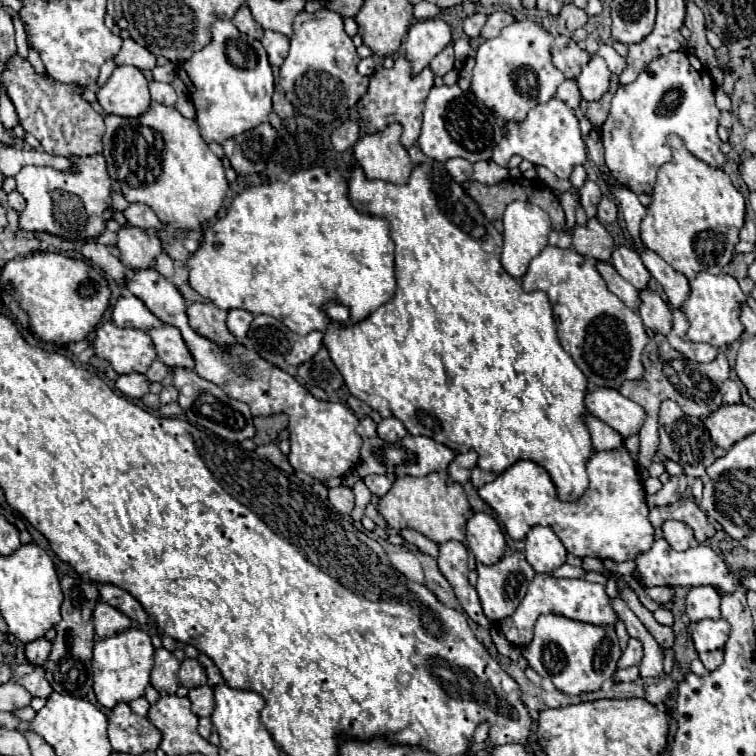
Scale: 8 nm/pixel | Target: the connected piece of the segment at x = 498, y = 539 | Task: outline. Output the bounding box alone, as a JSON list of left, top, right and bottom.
[467,512,505,566]

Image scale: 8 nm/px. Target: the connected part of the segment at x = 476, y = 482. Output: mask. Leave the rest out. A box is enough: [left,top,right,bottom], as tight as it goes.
[471,468,495,488]

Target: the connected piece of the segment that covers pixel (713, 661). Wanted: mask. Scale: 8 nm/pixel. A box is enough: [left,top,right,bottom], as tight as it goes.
[699,650,723,670]

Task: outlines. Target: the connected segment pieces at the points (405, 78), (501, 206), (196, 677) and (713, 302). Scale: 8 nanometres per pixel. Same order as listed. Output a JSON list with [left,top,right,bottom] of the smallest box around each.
[[357,56,433,148],[463,178,565,232],[179,658,207,688],[683,272,747,348]]

